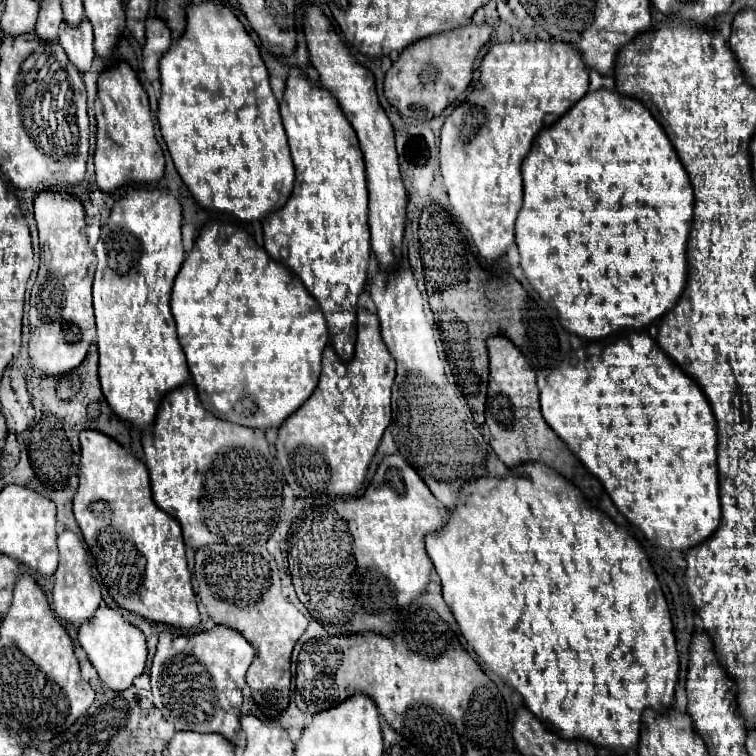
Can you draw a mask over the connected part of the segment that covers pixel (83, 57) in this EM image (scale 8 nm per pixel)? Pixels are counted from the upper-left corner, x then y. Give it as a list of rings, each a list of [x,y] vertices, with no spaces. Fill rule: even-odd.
[[[86,18],[82,20],[80,28],[70,28],[66,22],[60,26],[60,46],[82,76],[90,72],[96,54],[92,48],[92,26]]]

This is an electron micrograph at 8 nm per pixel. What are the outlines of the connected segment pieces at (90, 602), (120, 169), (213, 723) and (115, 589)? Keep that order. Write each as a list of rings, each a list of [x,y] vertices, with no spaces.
[[[64,530],[58,536],[58,552],[60,552],[60,564],[54,574],[56,582],[54,582],[54,590],[52,590],[52,610],[56,612],[56,616],[62,622],[80,626],[80,624],[84,624],[84,620],[90,620],[92,614],[96,612],[96,608],[100,606],[100,602],[102,602],[100,586],[98,586],[96,578],[90,576],[86,548],[74,532]]]
[[[122,62],[104,70],[98,78],[96,114],[96,184],[110,194],[126,184],[154,184],[164,176],[164,154],[154,136],[154,122],[148,108],[148,96],[134,70]]]
[[[214,626],[208,632],[178,636],[162,632],[150,668],[154,706],[176,730],[222,734],[232,742],[240,732],[242,686],[252,660],[252,644],[232,628]]]
[[[84,430],[80,434],[82,458],[80,458],[80,486],[74,494],[74,516],[82,530],[90,552],[96,558],[96,568],[104,586],[108,586],[114,602],[152,622],[164,622],[178,630],[194,630],[200,624],[196,598],[192,590],[192,578],[186,566],[182,530],[176,518],[164,514],[152,500],[150,478],[146,466],[130,456],[118,442],[106,434]]]

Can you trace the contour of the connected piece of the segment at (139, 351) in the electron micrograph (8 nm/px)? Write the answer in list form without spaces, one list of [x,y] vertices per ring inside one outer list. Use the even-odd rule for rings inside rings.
[[[130,190],[114,204],[94,248],[98,266],[92,294],[102,392],[112,412],[140,430],[154,422],[164,392],[184,386],[190,378],[170,314],[170,290],[184,262],[180,220],[182,208],[174,194]]]

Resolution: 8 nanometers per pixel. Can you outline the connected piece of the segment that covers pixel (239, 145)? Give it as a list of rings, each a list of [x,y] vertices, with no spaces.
[[[222,2],[190,4],[186,16],[186,32],[160,60],[160,132],[182,182],[202,208],[228,212],[242,222],[262,220],[282,208],[294,188],[294,164],[264,60],[230,6]]]

